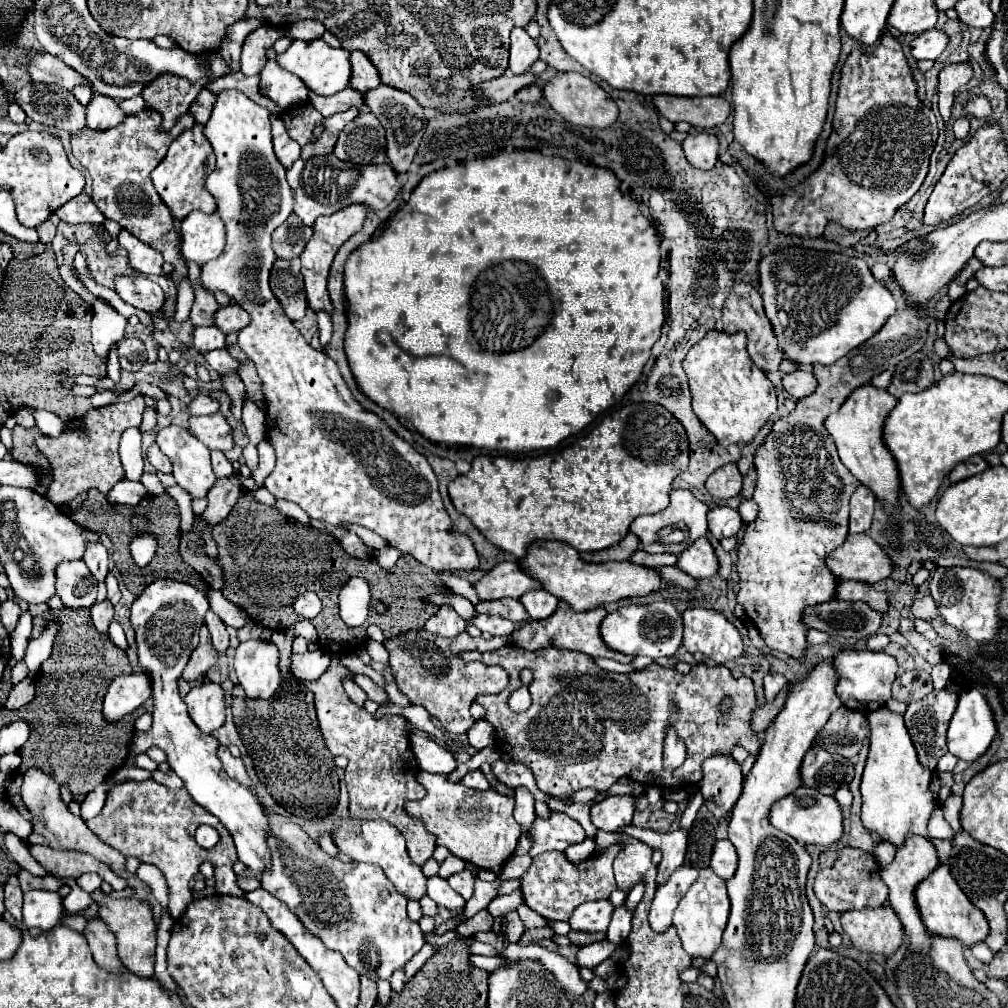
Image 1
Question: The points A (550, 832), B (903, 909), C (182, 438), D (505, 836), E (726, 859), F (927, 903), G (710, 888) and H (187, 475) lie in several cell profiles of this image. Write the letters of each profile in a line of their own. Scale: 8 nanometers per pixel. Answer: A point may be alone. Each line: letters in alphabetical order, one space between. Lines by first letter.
A
B
C H
D
E
F
G

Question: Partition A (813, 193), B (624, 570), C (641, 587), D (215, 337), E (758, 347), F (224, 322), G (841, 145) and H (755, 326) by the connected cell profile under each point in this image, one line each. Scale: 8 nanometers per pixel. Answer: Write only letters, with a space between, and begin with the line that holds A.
A G
B C
D
E H
F

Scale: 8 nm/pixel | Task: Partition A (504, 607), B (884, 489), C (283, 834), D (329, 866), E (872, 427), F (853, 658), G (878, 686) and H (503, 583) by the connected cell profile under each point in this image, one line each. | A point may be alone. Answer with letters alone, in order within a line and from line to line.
A
B E
C D
F G
H

